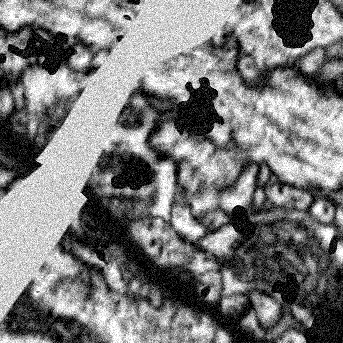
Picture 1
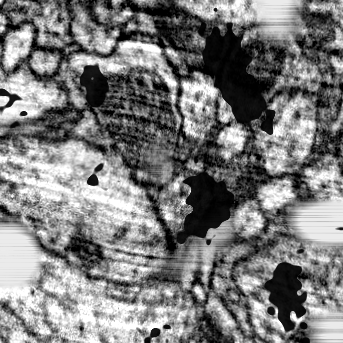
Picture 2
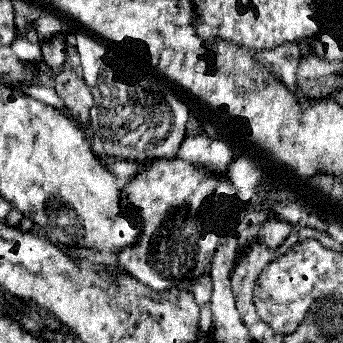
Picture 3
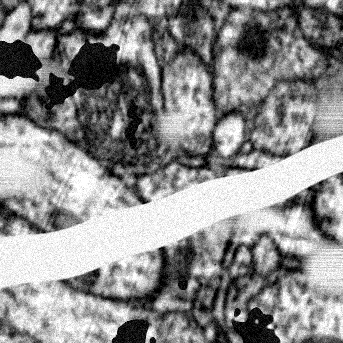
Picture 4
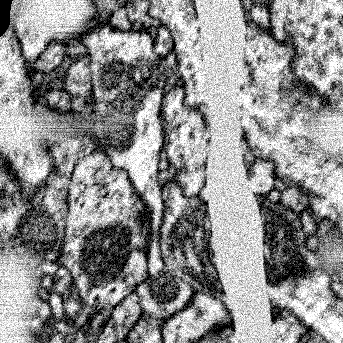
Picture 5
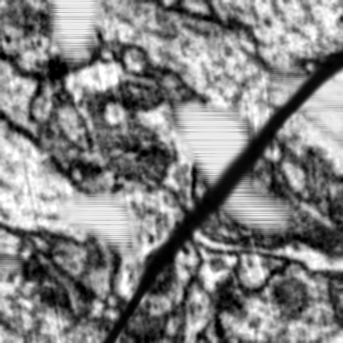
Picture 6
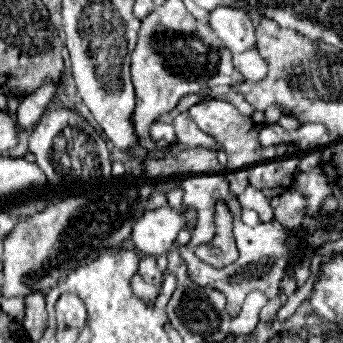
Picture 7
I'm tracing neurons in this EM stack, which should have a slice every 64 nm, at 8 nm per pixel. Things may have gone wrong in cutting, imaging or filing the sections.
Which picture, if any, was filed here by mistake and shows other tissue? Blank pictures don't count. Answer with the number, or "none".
7

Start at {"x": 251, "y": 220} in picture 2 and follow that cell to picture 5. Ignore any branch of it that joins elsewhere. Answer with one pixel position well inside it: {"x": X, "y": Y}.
{"x": 177, "y": 334}

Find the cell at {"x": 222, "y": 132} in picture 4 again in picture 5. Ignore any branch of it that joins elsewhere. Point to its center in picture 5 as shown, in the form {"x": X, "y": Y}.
{"x": 259, "y": 183}

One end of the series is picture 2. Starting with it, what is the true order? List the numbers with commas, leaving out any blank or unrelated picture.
2, 4, 3, 1, 6, 5

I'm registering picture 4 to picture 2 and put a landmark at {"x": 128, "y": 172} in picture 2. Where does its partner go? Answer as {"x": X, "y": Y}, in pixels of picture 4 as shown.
{"x": 109, "y": 165}

